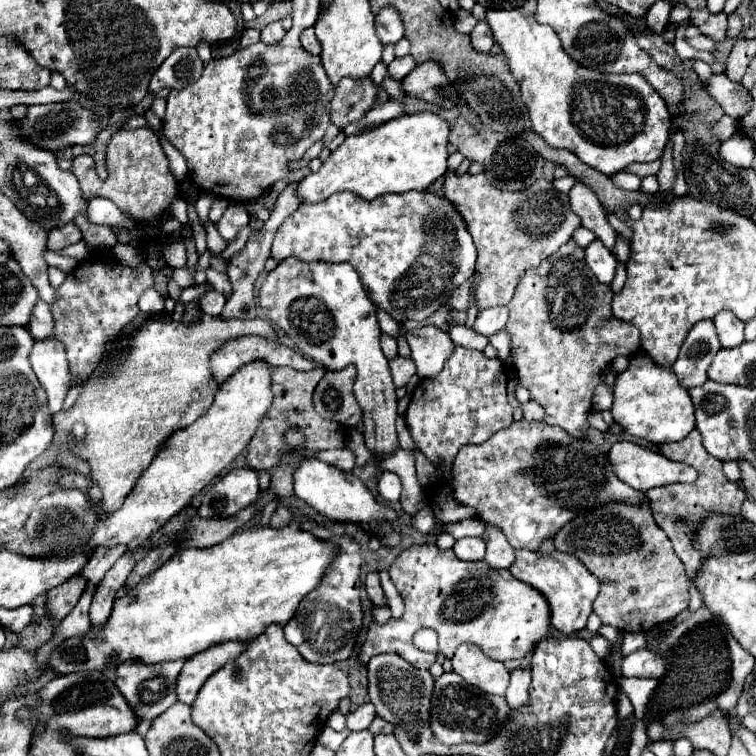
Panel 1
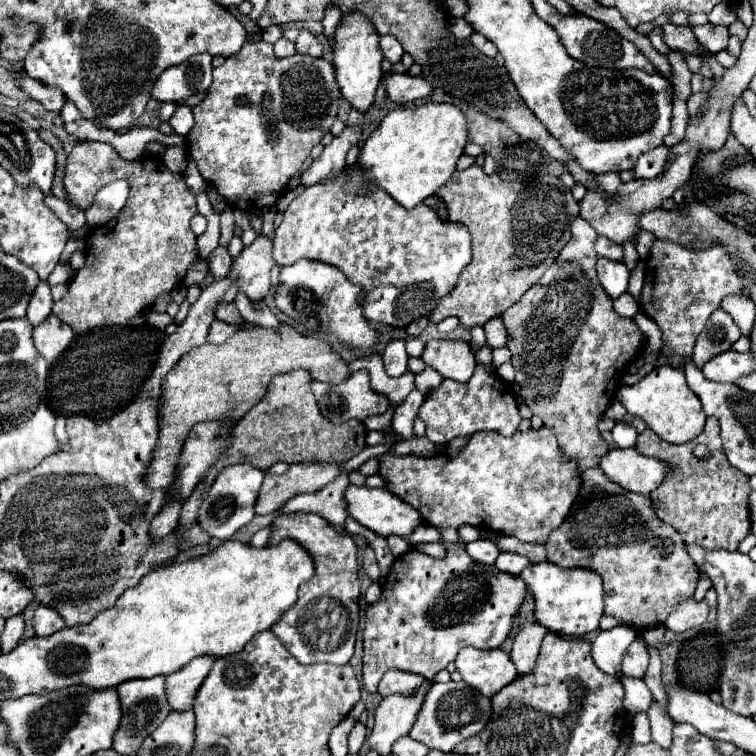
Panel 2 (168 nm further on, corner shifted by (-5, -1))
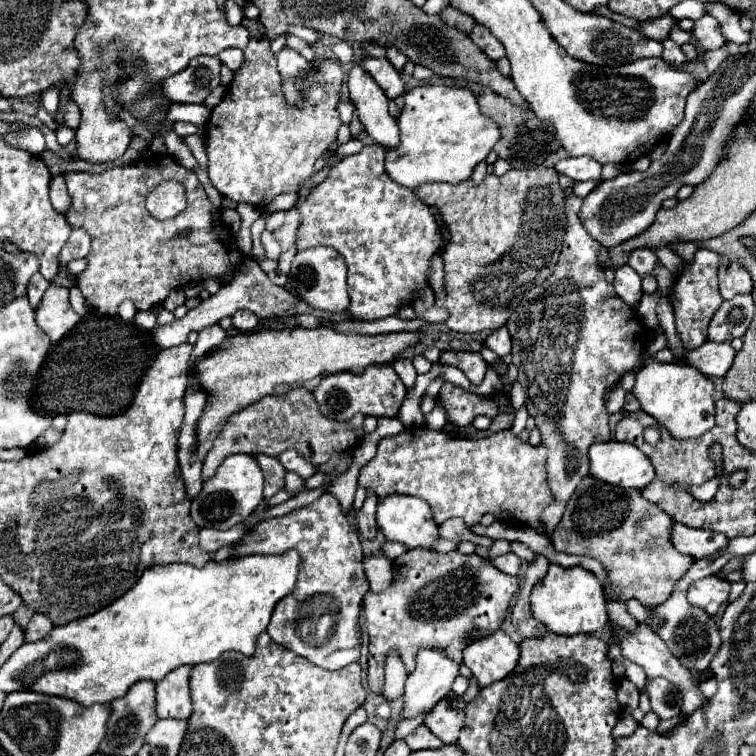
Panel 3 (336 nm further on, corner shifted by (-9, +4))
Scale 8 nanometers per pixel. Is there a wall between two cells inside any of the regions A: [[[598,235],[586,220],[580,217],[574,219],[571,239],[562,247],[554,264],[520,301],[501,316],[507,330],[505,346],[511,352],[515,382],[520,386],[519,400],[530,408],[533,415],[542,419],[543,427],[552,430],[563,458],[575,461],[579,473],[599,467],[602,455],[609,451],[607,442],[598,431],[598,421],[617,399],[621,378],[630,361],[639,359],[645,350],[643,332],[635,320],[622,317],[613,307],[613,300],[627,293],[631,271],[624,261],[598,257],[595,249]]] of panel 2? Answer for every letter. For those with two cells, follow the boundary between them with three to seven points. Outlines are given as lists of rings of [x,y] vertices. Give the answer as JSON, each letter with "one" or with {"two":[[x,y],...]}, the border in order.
{"A":{"two":[[599,257],[596,260],[596,275],[604,292],[612,300]]}}

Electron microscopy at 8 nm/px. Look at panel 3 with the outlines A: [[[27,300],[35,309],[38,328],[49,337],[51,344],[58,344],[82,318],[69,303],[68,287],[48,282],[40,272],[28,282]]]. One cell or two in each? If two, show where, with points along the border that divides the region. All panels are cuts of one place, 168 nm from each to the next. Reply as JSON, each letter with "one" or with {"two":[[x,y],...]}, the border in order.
{"A":{"two":[[51,283],[43,292],[35,310]]}}

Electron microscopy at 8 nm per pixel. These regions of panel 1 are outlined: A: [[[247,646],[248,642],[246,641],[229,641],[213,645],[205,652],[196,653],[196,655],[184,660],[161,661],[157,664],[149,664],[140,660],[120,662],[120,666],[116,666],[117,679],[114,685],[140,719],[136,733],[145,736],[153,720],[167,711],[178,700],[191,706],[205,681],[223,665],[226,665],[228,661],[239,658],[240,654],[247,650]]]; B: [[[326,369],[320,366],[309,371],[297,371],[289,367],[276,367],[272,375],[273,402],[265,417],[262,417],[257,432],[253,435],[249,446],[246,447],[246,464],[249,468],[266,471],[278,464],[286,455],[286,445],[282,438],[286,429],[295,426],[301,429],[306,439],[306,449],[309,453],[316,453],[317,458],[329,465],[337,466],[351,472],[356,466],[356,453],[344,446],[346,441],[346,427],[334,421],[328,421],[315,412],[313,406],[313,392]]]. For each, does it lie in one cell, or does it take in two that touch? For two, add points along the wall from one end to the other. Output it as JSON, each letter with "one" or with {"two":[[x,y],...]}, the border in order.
{"A":{"two":[[185,659],[176,678],[175,691],[178,699]]},"B":{"two":[[344,446],[324,449],[316,453]]}}

